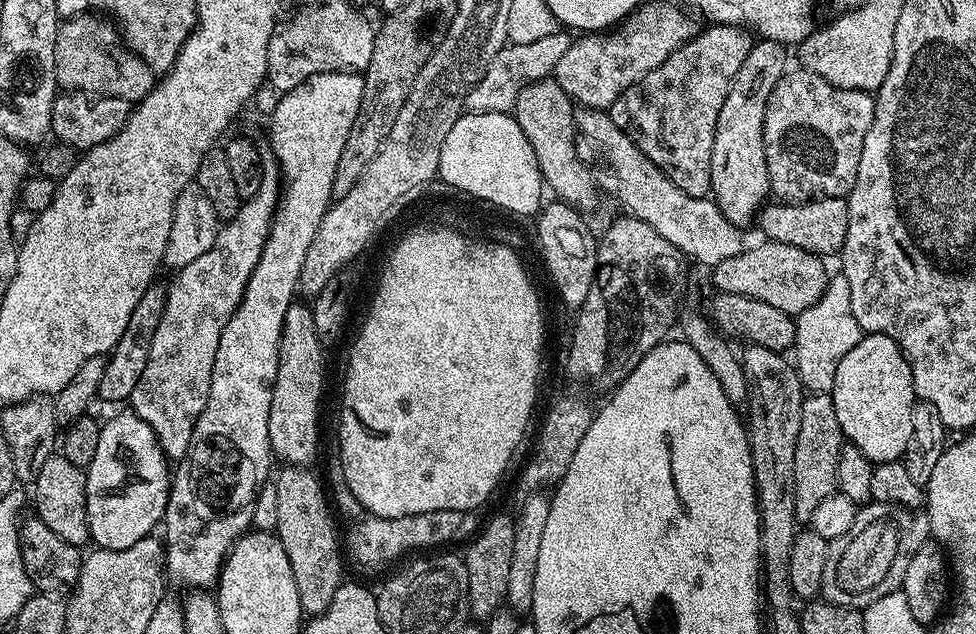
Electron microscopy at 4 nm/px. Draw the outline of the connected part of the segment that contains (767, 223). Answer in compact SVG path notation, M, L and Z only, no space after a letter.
M821 196L819 200L805 200L802 204L768 202L758 213L758 225L768 240L798 246L819 256L837 255L843 251L848 225L848 202L839 196Z

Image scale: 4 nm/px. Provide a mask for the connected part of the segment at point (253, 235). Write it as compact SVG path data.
M265 159L260 195L243 201L238 214L234 214L234 218L217 231L214 246L210 246L206 254L194 258L190 266L179 269L173 275L176 277L173 278L172 284L167 285L168 297L164 313L158 322L158 330L154 330L154 338L150 342L150 358L146 358L146 370L142 370L142 378L138 378L138 386L134 386L130 408L138 418L142 418L142 422L146 422L146 426L150 426L150 430L154 430L160 449L169 461L183 460L190 446L194 426L210 394L210 382L214 374L214 354L218 354L218 342L222 339L222 330L226 330L226 322L230 322L233 310L238 306L238 302L242 302L242 294L250 282L250 274L254 274L254 266L258 266L258 258L262 258L262 250L266 246L272 217L276 214L276 206L280 202L281 195L280 165L275 159Z

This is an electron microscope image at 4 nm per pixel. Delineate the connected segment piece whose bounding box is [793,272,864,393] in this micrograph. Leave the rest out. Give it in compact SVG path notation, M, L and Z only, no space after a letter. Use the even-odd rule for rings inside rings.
M842 272L829 277L822 298L814 306L800 312L795 324L794 367L799 374L800 384L809 393L831 393L839 362L857 345L864 334L850 305L850 282L846 281Z

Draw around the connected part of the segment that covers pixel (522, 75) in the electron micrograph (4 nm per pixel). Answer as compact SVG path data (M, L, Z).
M557 30L550 34L550 38L542 38L538 42L529 44L509 43L486 66L486 74L466 94L464 112L506 112L511 113L516 106L516 99L521 90L534 80L543 80L551 77L556 71L558 58L566 54L566 50L571 46L573 37L567 31Z

